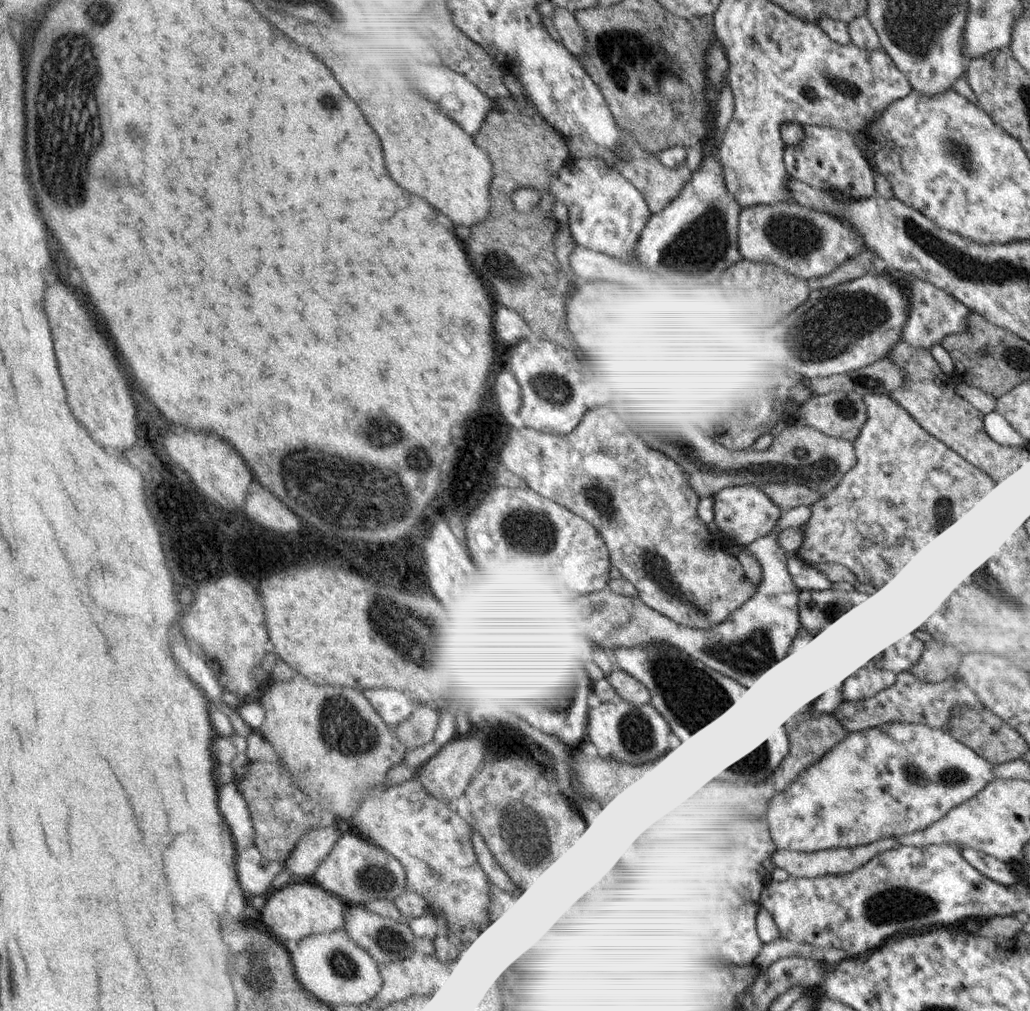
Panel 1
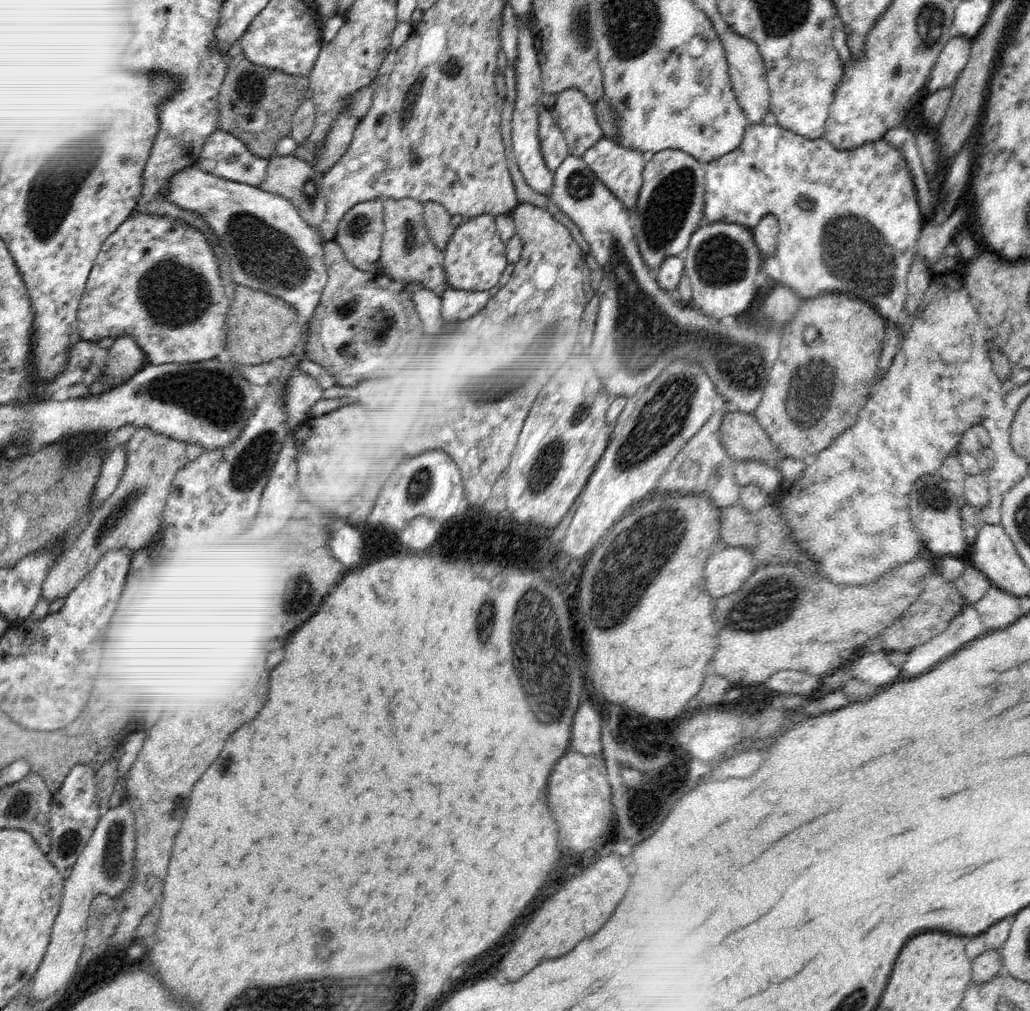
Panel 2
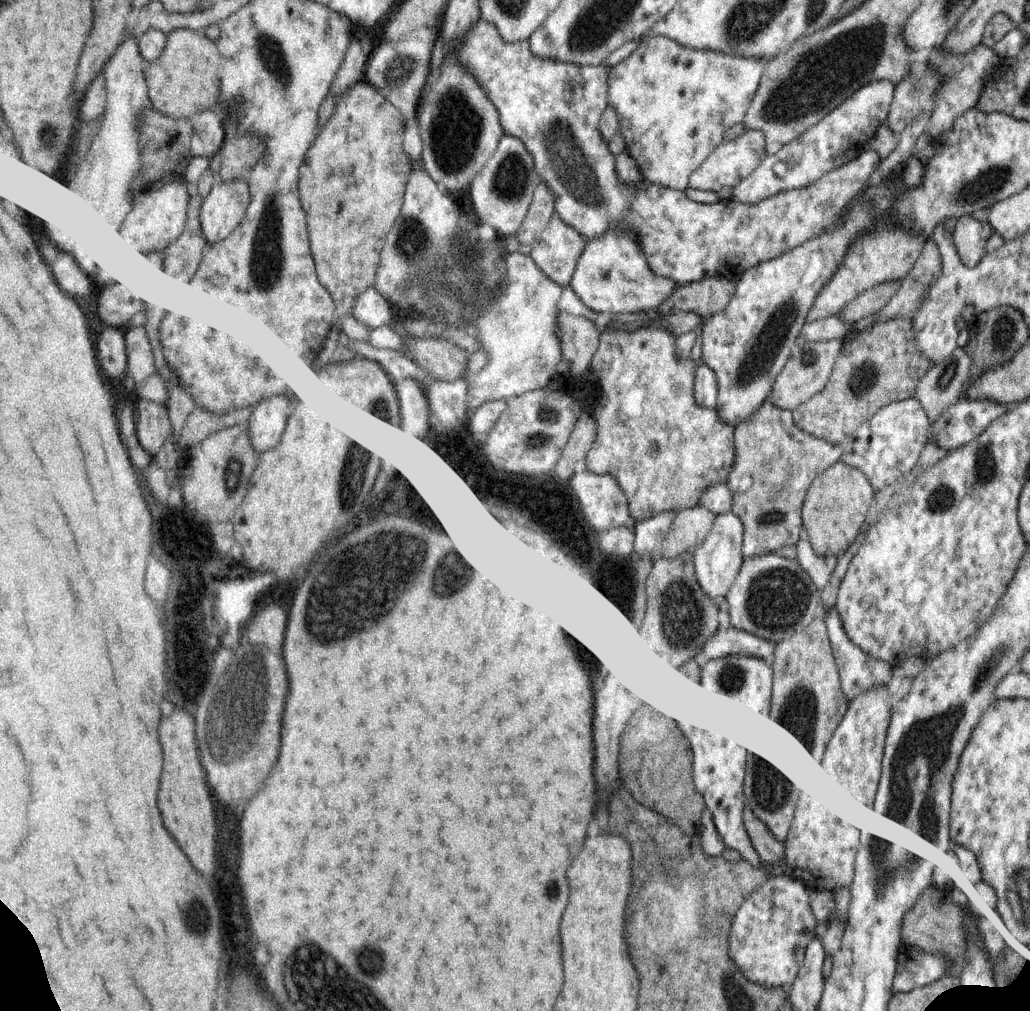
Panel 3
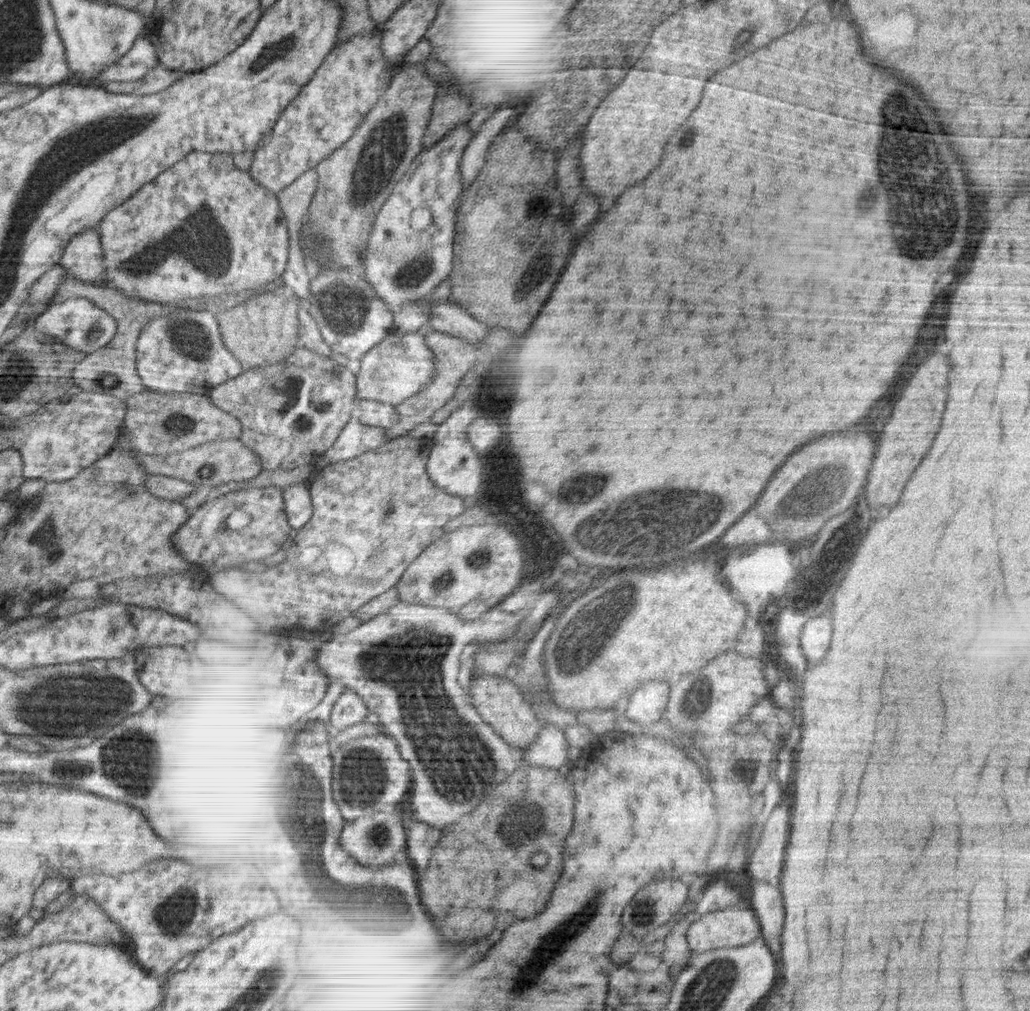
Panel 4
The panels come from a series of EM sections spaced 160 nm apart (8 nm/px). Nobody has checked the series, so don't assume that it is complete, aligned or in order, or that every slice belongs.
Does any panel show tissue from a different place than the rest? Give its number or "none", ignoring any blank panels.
none

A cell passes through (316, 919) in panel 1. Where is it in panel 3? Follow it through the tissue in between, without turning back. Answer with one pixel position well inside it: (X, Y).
(159, 216)

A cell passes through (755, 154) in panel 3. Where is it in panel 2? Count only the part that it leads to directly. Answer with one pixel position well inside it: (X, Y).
(573, 112)

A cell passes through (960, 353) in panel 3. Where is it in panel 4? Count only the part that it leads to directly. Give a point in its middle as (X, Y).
(113, 372)

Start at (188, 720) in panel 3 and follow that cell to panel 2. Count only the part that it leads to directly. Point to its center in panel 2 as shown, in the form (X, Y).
(578, 909)

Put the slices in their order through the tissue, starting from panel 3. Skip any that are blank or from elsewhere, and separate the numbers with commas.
3, 4, 2, 1

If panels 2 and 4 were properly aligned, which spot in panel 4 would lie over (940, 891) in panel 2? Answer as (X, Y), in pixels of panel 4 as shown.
(1018, 788)

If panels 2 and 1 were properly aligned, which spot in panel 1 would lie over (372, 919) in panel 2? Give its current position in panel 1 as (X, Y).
(150, 193)

